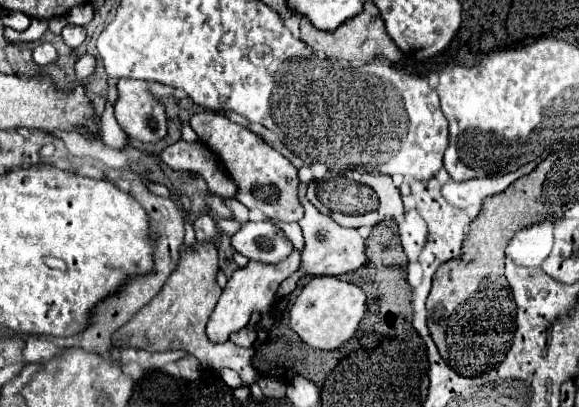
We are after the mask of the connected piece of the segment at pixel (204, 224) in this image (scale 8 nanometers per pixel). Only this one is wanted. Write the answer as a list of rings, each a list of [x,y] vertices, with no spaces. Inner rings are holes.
[[[206,213],[198,215],[192,225],[194,225],[194,231],[196,231],[196,239],[198,241],[208,241],[208,239],[212,239],[216,235],[216,223]]]

